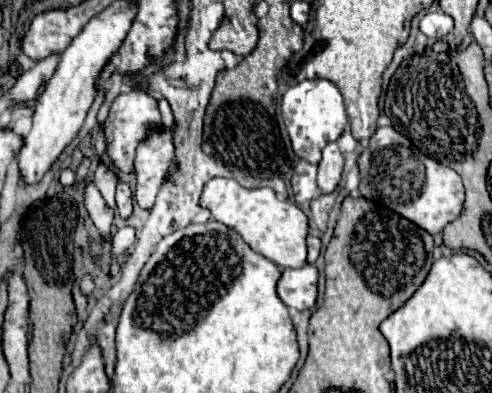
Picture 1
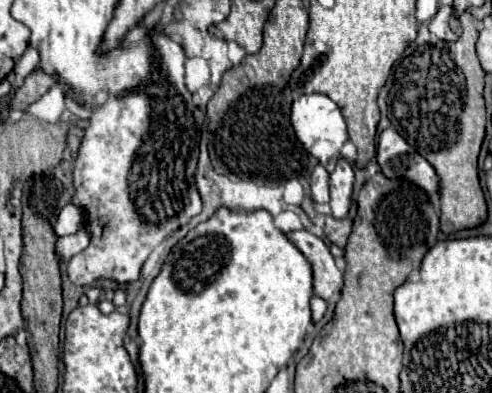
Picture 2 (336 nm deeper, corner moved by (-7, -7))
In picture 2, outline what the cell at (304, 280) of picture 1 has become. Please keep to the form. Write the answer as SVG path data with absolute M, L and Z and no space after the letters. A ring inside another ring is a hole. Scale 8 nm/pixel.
M311 297L311 311L313 311L313 323L317 323L323 315L325 315L325 311L327 311L327 303L323 301L323 299L319 299L319 297Z

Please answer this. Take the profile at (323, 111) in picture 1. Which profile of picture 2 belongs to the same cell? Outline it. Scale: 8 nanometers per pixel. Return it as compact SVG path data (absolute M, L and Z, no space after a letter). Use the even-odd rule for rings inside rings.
M301 95L297 101L293 101L291 107L291 125L295 129L297 139L303 143L303 147L319 159L319 163L323 167L327 167L327 171L331 173L335 169L335 163L339 159L339 149L341 145L349 139L347 137L347 125L345 119L341 115L341 109L337 107L337 103L333 103L327 95Z

